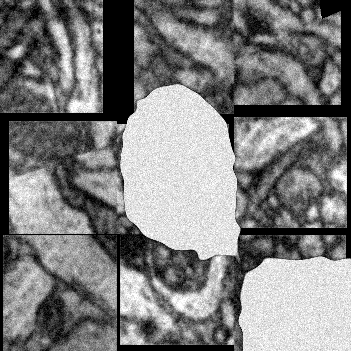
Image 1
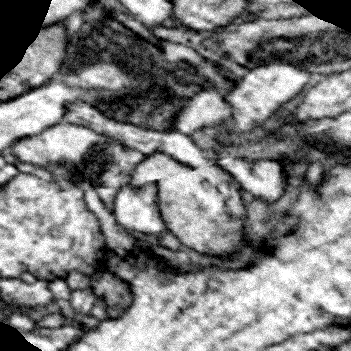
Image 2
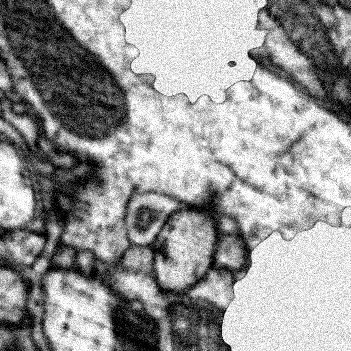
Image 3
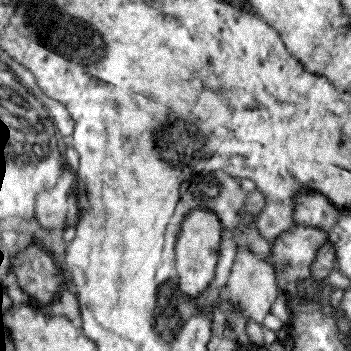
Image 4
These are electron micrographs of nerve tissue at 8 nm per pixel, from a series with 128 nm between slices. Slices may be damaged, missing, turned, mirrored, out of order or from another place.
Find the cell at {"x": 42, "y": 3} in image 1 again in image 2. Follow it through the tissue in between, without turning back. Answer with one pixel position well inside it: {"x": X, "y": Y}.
{"x": 314, "y": 175}

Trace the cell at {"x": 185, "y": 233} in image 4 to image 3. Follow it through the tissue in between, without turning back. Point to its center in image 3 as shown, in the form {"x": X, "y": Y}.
{"x": 186, "y": 246}

